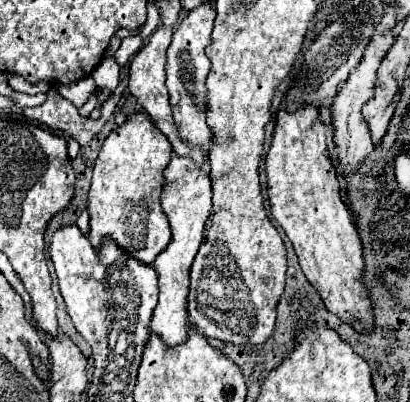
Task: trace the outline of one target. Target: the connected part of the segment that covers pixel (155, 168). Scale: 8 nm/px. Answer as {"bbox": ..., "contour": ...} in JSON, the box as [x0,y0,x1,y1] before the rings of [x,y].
{"bbox":[87,111,171,263],"contour":[[[133,111],[127,121],[109,133],[105,139],[101,153],[93,167],[93,179],[89,189],[89,233],[87,239],[93,243],[93,247],[99,247],[103,237],[113,237],[123,249],[131,251],[139,261],[153,263],[155,257],[169,245],[171,241],[171,229],[169,219],[165,211],[161,211],[161,191],[165,185],[163,171],[171,159],[171,145],[167,145],[167,137],[153,125],[151,117],[145,111]]]}

